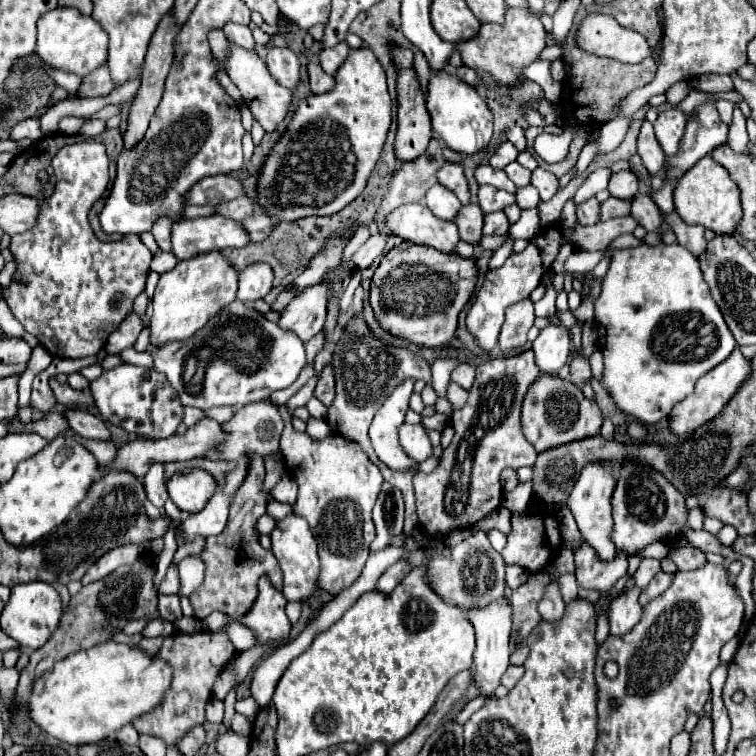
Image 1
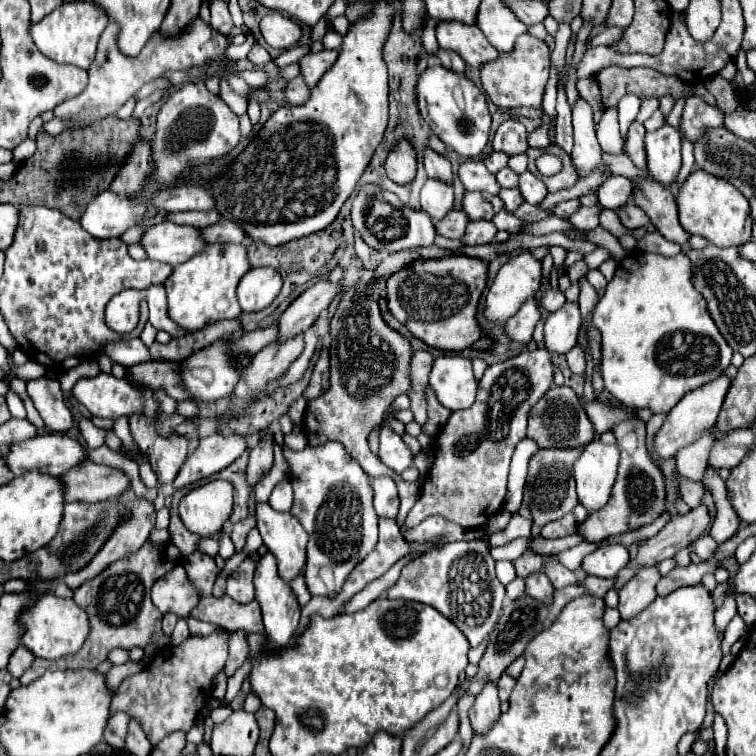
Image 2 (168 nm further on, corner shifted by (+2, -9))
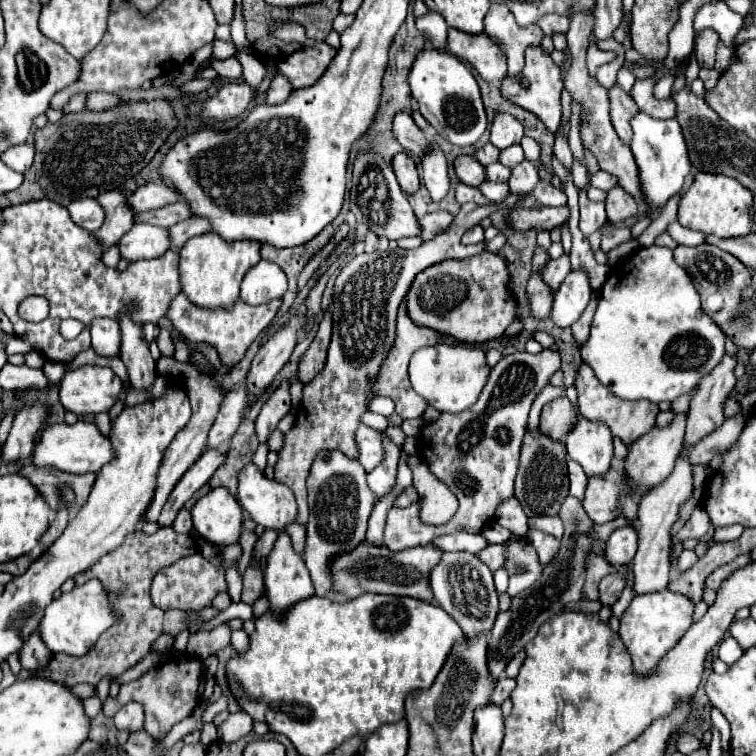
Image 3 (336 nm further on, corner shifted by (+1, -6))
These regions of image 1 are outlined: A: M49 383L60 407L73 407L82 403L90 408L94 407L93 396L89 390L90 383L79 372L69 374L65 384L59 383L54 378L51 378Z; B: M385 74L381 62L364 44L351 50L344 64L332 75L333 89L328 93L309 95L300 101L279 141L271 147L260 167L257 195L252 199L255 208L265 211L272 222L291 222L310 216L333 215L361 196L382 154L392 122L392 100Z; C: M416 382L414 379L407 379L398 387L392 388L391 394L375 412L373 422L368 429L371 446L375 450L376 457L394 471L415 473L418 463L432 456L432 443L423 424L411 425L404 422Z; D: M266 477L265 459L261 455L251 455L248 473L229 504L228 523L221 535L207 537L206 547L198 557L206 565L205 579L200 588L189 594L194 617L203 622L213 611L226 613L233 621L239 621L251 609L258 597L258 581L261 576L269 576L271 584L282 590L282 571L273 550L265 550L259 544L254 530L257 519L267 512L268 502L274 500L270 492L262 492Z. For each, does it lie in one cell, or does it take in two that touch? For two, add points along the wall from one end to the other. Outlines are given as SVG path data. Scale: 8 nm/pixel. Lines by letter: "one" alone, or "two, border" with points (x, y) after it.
A: two, border (66, 381), (73, 388), (80, 390), (88, 389)
B: one
C: two, border (404, 422), (397, 429), (398, 441), (400, 447), (417, 464)
D: one

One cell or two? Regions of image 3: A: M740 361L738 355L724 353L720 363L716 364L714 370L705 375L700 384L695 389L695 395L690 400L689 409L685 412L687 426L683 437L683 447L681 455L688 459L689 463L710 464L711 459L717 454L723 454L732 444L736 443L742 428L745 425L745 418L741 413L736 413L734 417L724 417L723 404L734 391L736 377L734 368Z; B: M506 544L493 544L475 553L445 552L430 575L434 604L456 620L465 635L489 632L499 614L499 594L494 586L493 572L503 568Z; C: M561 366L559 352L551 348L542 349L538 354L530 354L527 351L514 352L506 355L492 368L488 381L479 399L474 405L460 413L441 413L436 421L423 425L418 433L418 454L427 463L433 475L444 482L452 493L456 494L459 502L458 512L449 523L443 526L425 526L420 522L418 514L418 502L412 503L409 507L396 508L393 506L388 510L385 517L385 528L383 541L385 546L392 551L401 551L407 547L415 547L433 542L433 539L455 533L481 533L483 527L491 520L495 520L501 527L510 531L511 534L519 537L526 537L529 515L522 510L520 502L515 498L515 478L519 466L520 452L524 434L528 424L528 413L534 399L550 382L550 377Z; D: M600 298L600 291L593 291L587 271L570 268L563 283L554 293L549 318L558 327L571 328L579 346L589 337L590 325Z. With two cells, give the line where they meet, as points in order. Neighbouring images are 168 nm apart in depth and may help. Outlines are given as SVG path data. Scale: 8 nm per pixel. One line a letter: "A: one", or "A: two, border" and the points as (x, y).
A: two, border (725, 417), (717, 427), (696, 442), (690, 445), (684, 443)
B: two, border (475, 553), (483, 562), (493, 571)
C: two, border (514, 497), (511, 496), (505, 499), (496, 508), (494, 518)
D: two, border (593, 291), (587, 304), (571, 327)

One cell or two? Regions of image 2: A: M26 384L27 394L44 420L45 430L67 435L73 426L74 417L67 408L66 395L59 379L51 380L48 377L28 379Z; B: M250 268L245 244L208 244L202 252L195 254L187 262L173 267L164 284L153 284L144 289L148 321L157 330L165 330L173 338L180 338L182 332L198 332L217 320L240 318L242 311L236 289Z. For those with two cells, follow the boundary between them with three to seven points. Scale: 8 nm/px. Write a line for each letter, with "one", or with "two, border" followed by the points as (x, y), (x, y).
A: one
B: two, border (164, 284), (166, 315), (181, 332)

